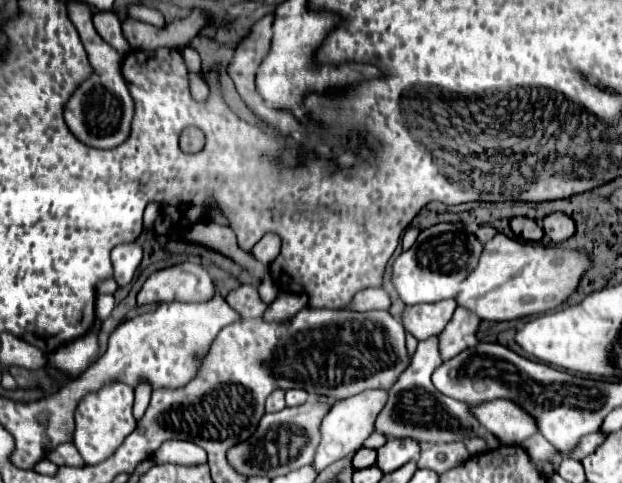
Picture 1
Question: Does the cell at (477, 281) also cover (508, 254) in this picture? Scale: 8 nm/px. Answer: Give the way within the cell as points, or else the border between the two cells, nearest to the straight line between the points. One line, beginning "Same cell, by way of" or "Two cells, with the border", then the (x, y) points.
Same cell, by way of (495, 273)

